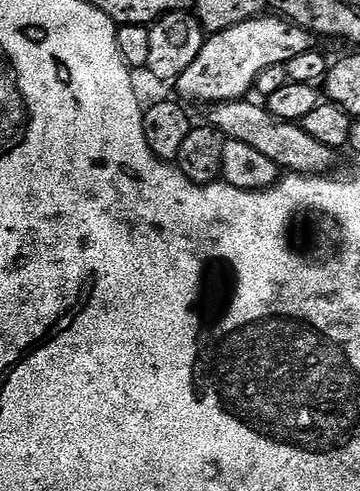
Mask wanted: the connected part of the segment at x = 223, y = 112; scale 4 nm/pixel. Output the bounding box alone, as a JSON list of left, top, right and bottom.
[207,100,334,175]

